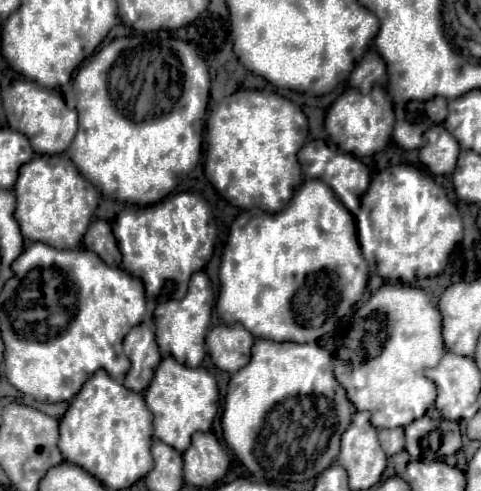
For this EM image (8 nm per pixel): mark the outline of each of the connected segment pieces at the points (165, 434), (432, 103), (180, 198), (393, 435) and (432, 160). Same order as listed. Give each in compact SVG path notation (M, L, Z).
M164 357L148 389L148 409L154 415L154 437L176 447L180 453L192 443L196 431L210 431L219 411L220 395L216 379L202 366L189 368L174 357Z
M434 97L430 101L426 101L426 115L432 123L442 123L448 115L448 109L446 109L446 99L444 97Z
M194 192L171 194L156 205L122 211L114 223L114 237L122 251L122 267L144 281L146 297L156 303L182 299L190 275L204 269L212 257L218 226L216 222L208 223L207 206L201 201L204 197Z
M396 427L396 429L382 429L378 433L380 437L380 445L384 449L384 453L390 457L390 455L396 455L404 449L404 429L402 427Z
M432 125L424 137L426 137L426 145L420 149L420 161L434 175L452 173L460 153L456 139L442 125Z

